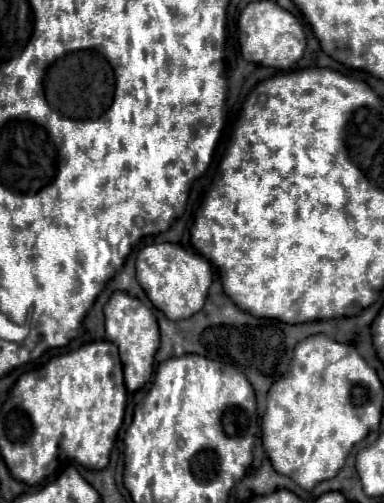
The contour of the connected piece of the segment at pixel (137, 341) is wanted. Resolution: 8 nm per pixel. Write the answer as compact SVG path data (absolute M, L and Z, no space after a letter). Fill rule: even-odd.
M114 292L104 306L106 316L106 340L118 346L122 361L125 387L128 392L140 390L148 380L152 379L155 366L155 356L160 346L160 330L158 322L148 306L144 306L138 298L126 292Z

